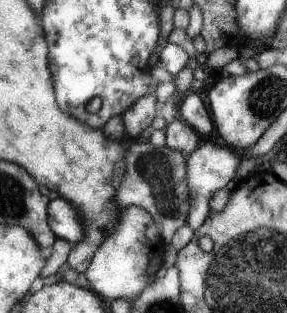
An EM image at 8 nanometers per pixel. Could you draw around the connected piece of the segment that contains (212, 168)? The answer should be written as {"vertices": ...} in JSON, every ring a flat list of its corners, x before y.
{"vertices":[[209,140,189,155,186,163,186,177,188,178,188,191,190,192,191,208,188,212,188,224,196,231,203,221,209,216,209,200,217,190,221,190,226,184,235,178,239,164,241,164,241,153,234,151,227,145,218,144]]}

